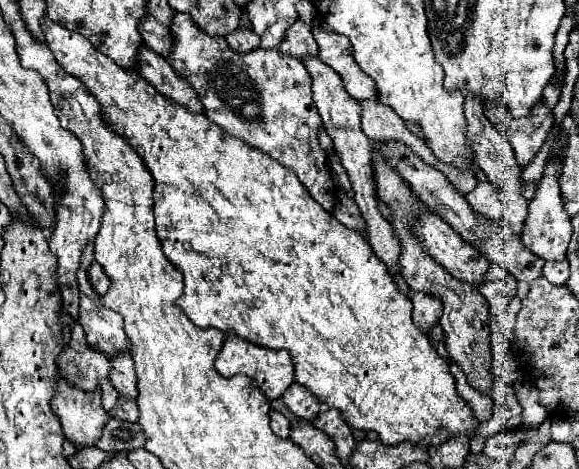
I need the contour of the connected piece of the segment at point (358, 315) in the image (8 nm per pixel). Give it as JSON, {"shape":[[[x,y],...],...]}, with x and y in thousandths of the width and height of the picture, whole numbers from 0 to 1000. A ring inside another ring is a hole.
{"shape":[[[81,36],[71,41],[71,62],[78,70],[78,87],[85,96],[85,104],[92,109],[98,134],[109,143],[112,156],[133,164],[150,194],[168,211],[168,220],[174,224],[174,249],[181,258],[181,267],[188,267],[192,279],[212,288],[219,296],[219,305],[240,326],[240,335],[247,339],[250,356],[257,360],[257,369],[264,373],[268,386],[268,407],[264,407],[264,424],[268,424],[268,488],[271,488],[271,505],[278,510],[282,522],[282,539],[288,544],[288,552],[316,582],[320,591],[320,620],[316,633],[309,638],[309,655],[323,667],[323,676],[340,693],[340,697],[368,697],[378,706],[396,706],[402,701],[413,719],[447,736],[447,740],[465,740],[465,744],[492,744],[503,757],[506,783],[509,783],[509,808],[516,821],[530,825],[551,859],[582,872],[592,893],[599,898],[599,906],[606,906],[610,915],[627,915],[627,919],[648,919],[655,928],[655,936],[665,949],[689,949],[693,940],[710,940],[731,953],[751,953],[762,949],[765,940],[772,940],[775,932],[786,932],[789,923],[810,928],[817,932],[824,919],[824,893],[813,881],[810,859],[786,834],[786,812],[775,795],[775,774],[755,757],[755,748],[748,744],[741,719],[731,710],[724,710],[724,701],[717,701],[717,689],[710,684],[710,638],[703,638],[696,625],[689,625],[689,616],[679,603],[679,591],[672,586],[665,561],[658,561],[651,552],[651,544],[644,539],[641,522],[634,518],[634,510],[610,493],[599,488],[596,480],[589,480],[568,450],[561,450],[551,433],[544,433],[544,424],[530,412],[530,403],[523,399],[523,390],[516,386],[516,377],[482,352],[482,343],[468,339],[461,326],[427,309],[423,301],[396,288],[392,279],[385,279],[378,267],[364,262],[364,254],[358,254],[354,245],[337,245],[326,232],[320,232],[316,224],[302,220],[299,211],[282,207],[278,198],[271,198],[254,173],[247,173],[247,164],[240,164],[240,156],[219,151],[212,143],[206,143],[195,126],[188,126],[185,117],[178,117],[174,109],[168,109],[143,75],[109,62],[102,49],[85,45]]]}

